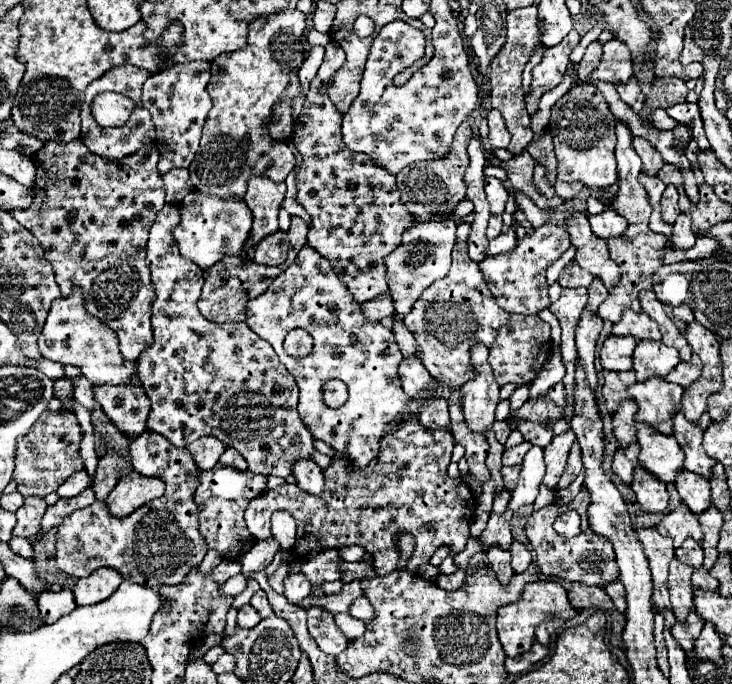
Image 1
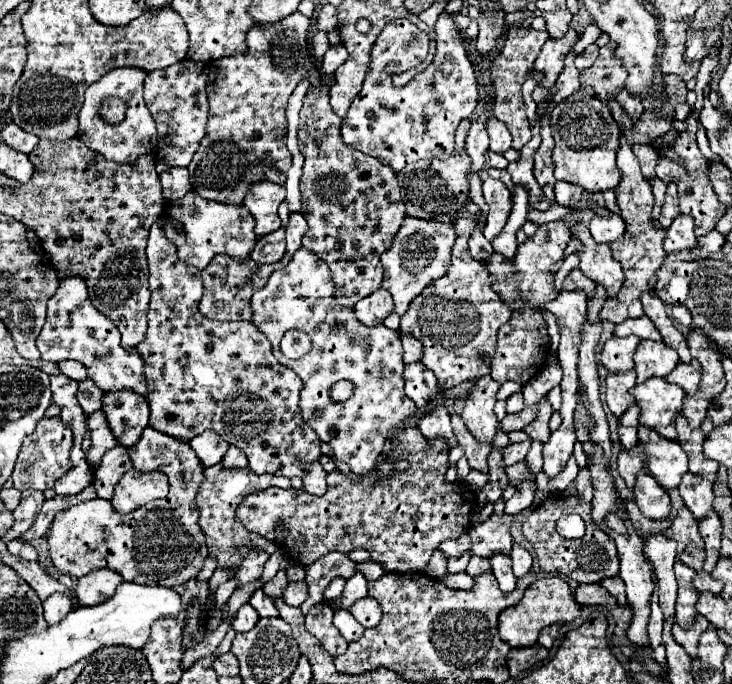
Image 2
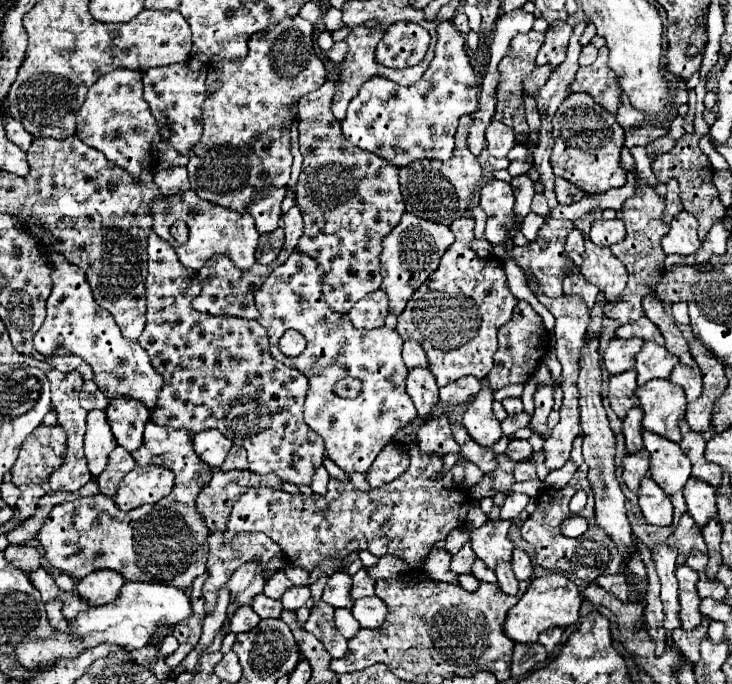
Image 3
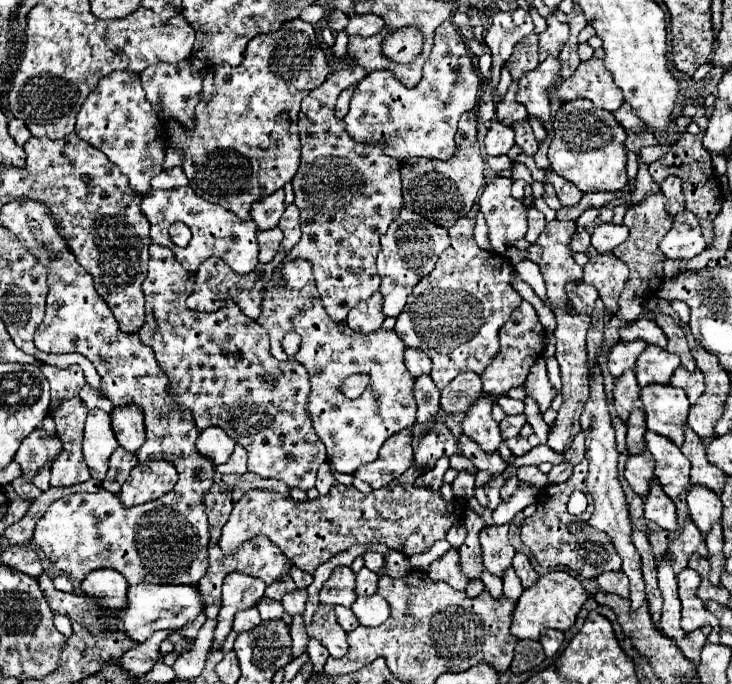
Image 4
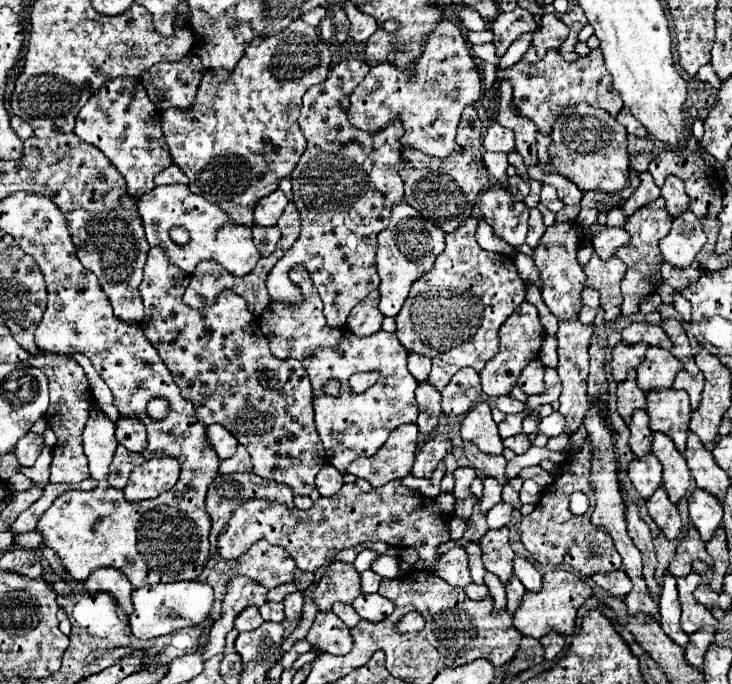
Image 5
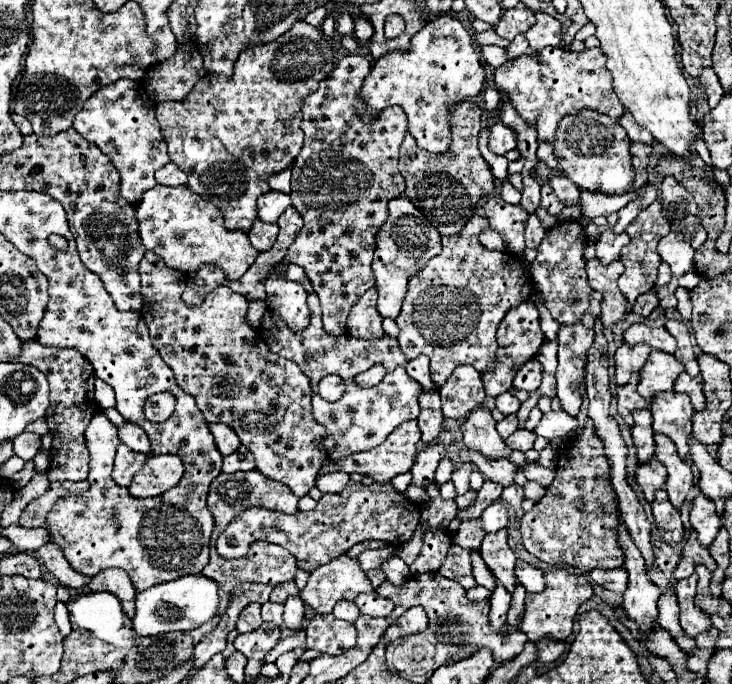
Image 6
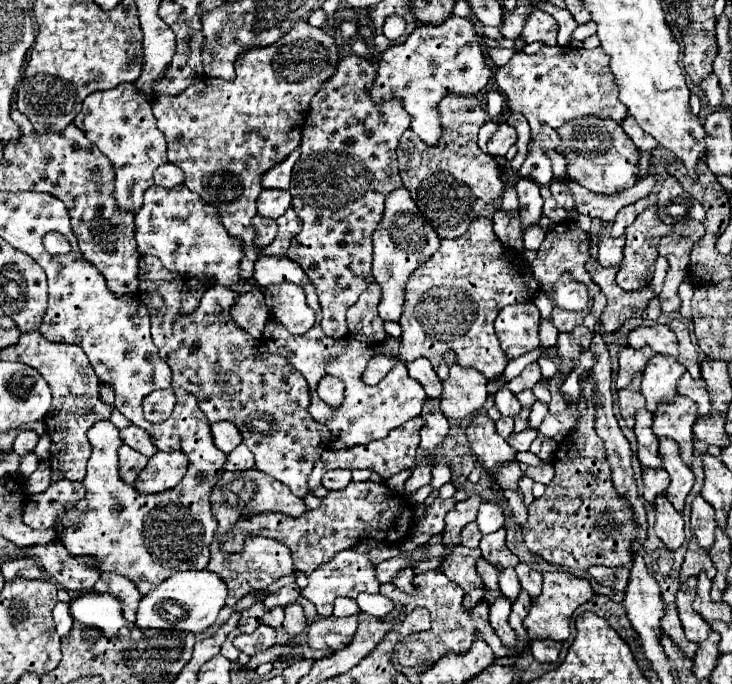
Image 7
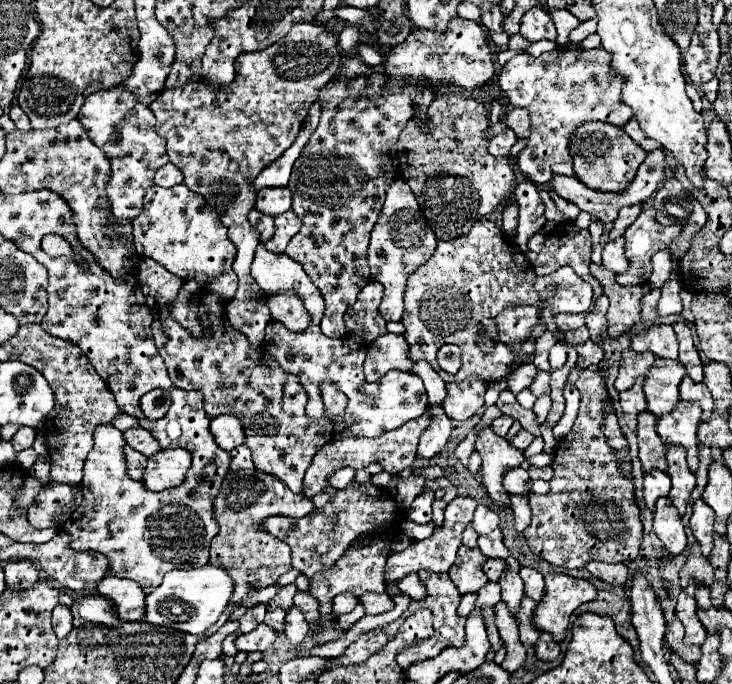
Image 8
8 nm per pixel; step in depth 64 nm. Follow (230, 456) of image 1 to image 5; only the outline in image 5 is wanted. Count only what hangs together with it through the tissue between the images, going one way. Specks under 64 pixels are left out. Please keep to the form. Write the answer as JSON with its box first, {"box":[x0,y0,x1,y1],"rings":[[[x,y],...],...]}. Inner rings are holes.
{"box":[220,446,252,474],"rings":[[[238,446],[236,454],[228,460],[222,460],[220,464],[220,474],[234,474],[234,472],[250,472],[252,470],[252,460],[248,456],[248,450],[244,446]]]}

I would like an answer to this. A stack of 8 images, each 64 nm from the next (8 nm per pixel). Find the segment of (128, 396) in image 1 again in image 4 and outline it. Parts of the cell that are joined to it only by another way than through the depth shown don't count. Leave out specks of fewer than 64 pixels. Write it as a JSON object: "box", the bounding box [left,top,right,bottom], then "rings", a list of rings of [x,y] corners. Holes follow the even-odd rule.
{"box":[112,406,144,452],"rings":[[[122,406],[112,412],[112,430],[120,446],[128,452],[138,452],[144,444],[144,416],[136,406]]]}

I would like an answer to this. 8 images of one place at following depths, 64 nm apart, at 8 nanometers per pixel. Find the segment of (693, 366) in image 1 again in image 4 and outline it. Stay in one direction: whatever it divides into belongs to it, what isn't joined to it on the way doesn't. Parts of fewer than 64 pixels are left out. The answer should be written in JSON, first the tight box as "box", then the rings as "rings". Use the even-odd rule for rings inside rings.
{"box":[670,366,704,404],"rings":[[[684,366],[676,368],[670,384],[676,386],[676,388],[682,388],[688,394],[690,404],[694,404],[700,398],[700,394],[704,392],[704,376],[702,376],[702,372],[700,370],[688,372]]]}

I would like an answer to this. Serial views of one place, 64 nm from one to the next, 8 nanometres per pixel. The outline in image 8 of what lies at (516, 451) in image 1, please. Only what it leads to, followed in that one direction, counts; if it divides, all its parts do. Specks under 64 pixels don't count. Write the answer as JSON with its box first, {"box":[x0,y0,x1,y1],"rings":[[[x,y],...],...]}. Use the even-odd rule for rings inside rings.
{"box":[510,430,534,450],"rings":[[[520,430],[510,442],[512,442],[512,446],[514,448],[518,448],[518,450],[526,450],[528,448],[528,444],[534,440],[534,436],[530,434],[530,432],[526,432],[526,430]]]}

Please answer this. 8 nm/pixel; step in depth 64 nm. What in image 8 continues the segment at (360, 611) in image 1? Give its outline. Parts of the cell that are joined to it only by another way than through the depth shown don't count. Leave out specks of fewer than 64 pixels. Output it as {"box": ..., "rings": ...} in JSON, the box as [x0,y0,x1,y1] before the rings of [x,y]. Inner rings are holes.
{"box":[360,592,396,614],"rings":[[[366,592],[364,596],[360,596],[360,602],[364,604],[366,614],[382,614],[382,612],[388,612],[388,610],[392,610],[396,606],[394,598],[388,596],[386,592],[384,594]]]}

